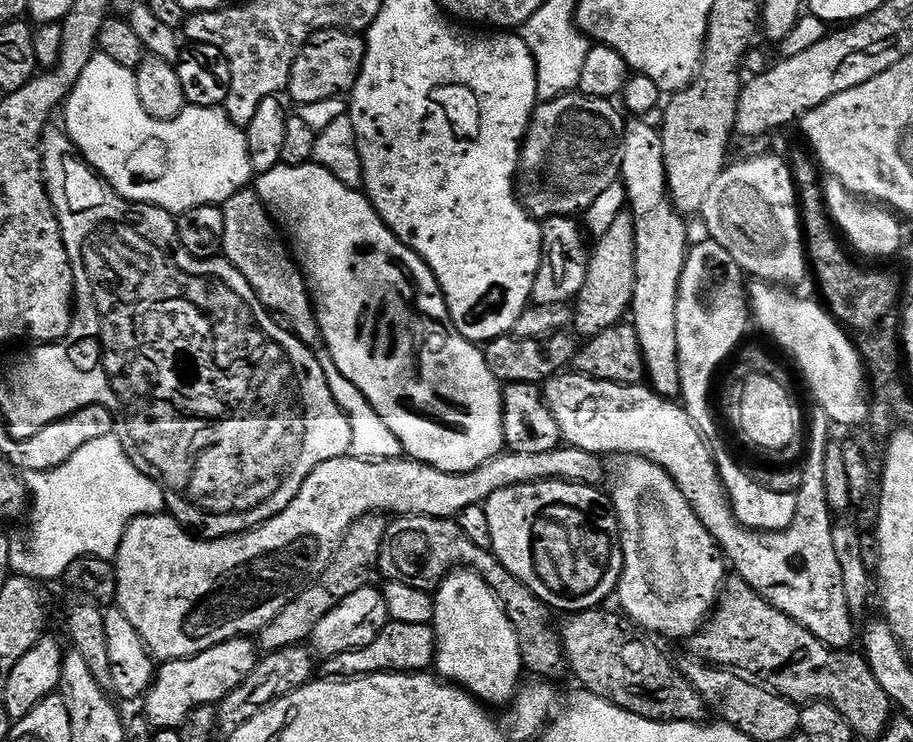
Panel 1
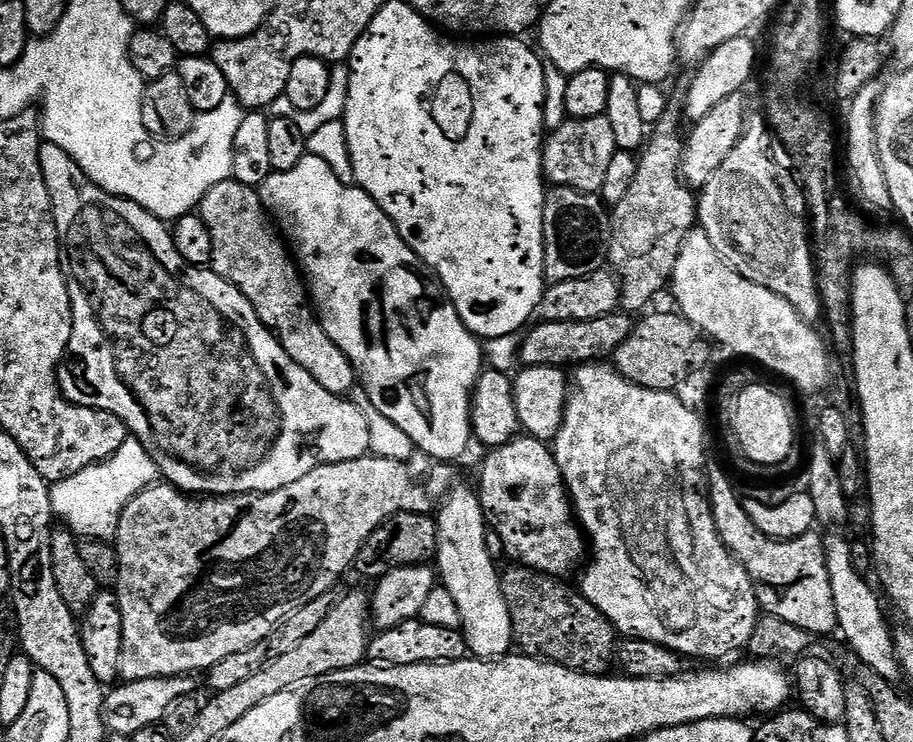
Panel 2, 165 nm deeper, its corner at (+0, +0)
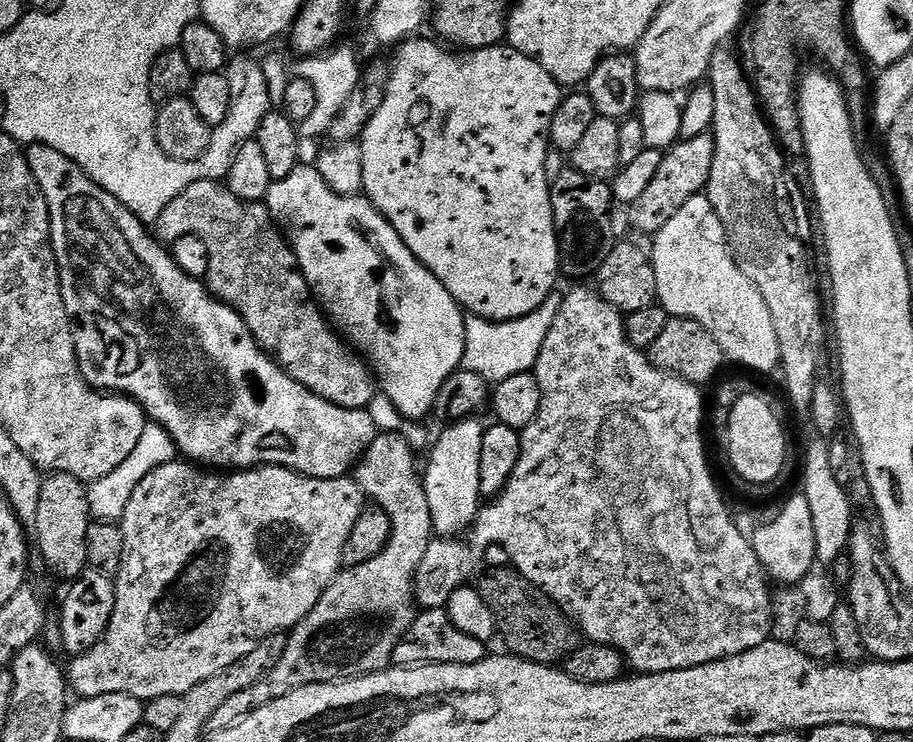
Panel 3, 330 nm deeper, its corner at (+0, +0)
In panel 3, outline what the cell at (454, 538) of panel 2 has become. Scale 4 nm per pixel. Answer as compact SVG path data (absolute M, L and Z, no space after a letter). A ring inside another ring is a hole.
M469 418L449 423L448 428L440 437L435 437L431 445L432 457L428 460L428 468L423 469L424 489L426 498L430 502L430 514L432 515L432 527L441 537L456 538L467 533L476 520L482 507L480 494L480 463L482 462L482 438L484 437L485 425L479 424L479 419Z

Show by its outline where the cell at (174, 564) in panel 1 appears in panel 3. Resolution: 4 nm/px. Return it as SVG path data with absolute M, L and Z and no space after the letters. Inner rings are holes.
M173 462L150 470L150 474L138 482L138 490L130 494L126 514L118 521L126 550L122 566L114 577L116 601L112 621L106 634L94 647L81 656L71 657L72 665L66 668L69 689L80 698L98 698L98 694L130 694L147 702L162 698L162 694L184 697L187 692L194 690L194 686L198 686L198 682L206 682L206 678L218 674L218 670L226 670L226 666L234 666L238 658L250 654L250 650L254 650L262 638L270 638L270 634L287 633L300 624L302 618L310 614L310 610L314 610L318 598L322 598L322 594L345 567L346 542L350 538L350 530L354 530L354 522L358 522L365 506L363 489L355 479L348 476L319 480L313 476L303 476L301 472L291 472L288 468L271 466L232 470L225 474L220 470L205 470L192 462Z

